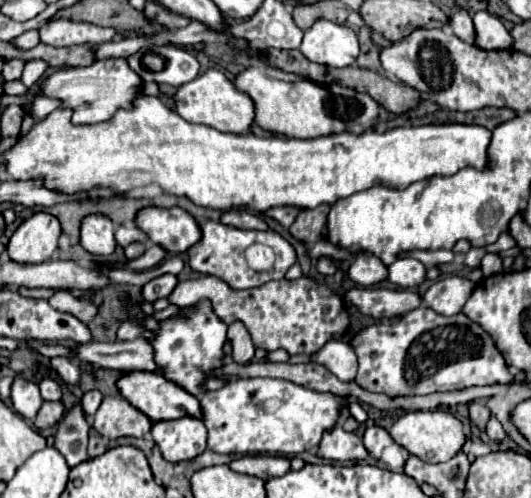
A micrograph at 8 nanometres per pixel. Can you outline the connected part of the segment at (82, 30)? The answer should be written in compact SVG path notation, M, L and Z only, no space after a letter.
M52 18L40 28L40 42L50 46L72 46L72 44L104 44L114 38L114 28L96 26L90 22L76 22L68 18Z

